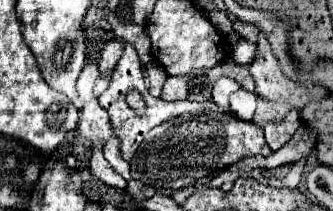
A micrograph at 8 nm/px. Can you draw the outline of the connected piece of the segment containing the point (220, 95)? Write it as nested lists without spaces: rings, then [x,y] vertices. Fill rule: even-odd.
[[[219,78],[213,86],[213,102],[221,108],[227,108],[229,106],[229,94],[239,90],[239,84],[231,78]]]

